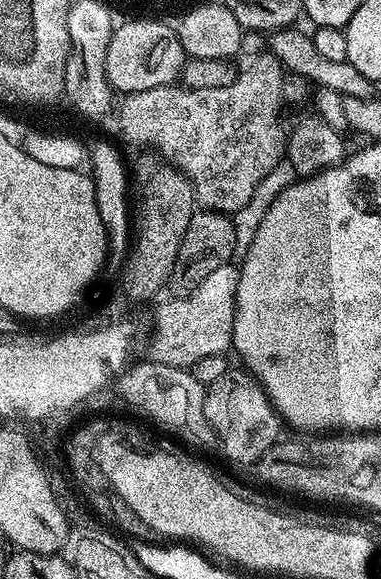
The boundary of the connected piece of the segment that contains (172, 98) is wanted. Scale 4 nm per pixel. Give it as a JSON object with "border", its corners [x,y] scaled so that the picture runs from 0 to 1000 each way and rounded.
{"border":[[[709,97],[693,105],[675,105],[667,114],[648,114],[630,119],[619,135],[598,150],[535,152],[496,155],[478,145],[451,145],[446,149],[415,149],[412,152],[381,152],[381,159],[349,159],[320,171],[323,185],[312,190],[312,218],[323,223],[323,231],[344,245],[370,245],[375,249],[412,249],[415,264],[454,287],[467,287],[507,318],[512,340],[520,354],[533,359],[577,364],[598,373],[614,371],[619,363],[643,359],[685,311],[717,297],[717,290],[730,287],[748,273],[748,218],[732,212],[732,188],[745,188],[748,174],[738,159],[738,145],[748,133],[748,123],[730,104]]]}

